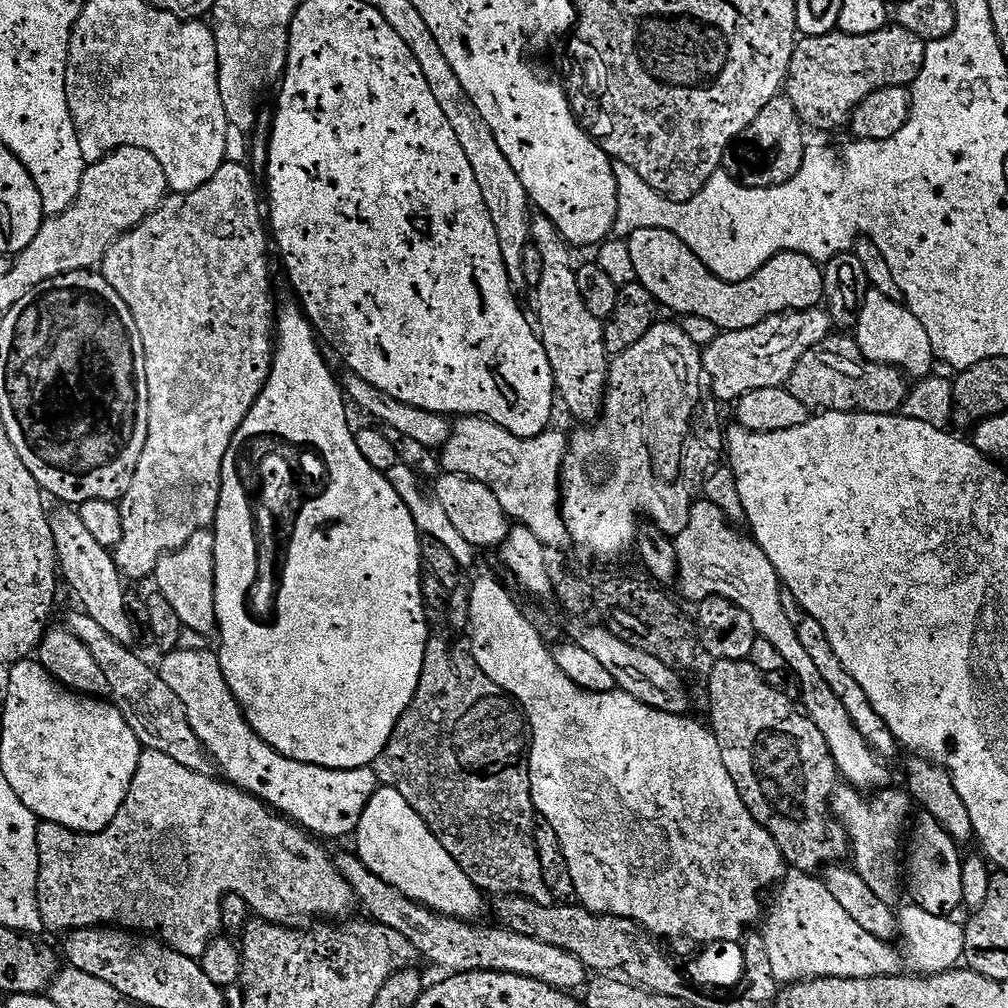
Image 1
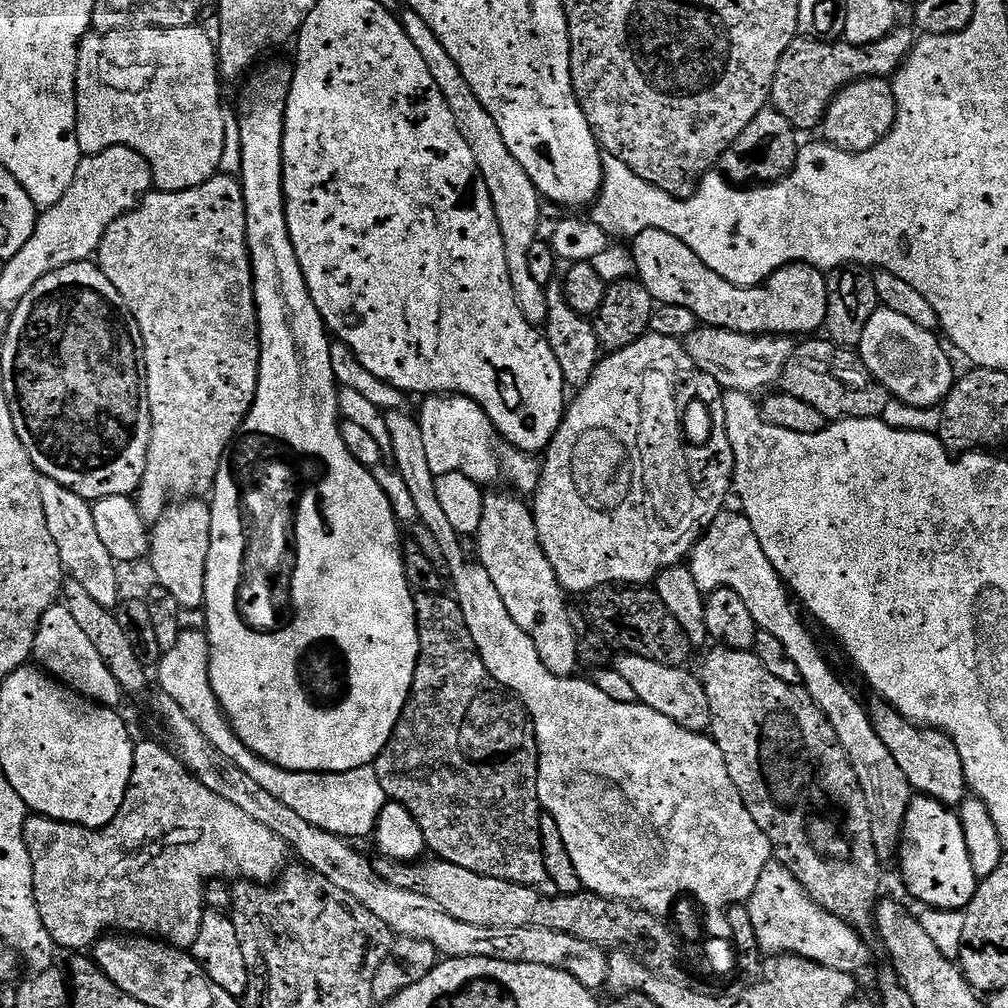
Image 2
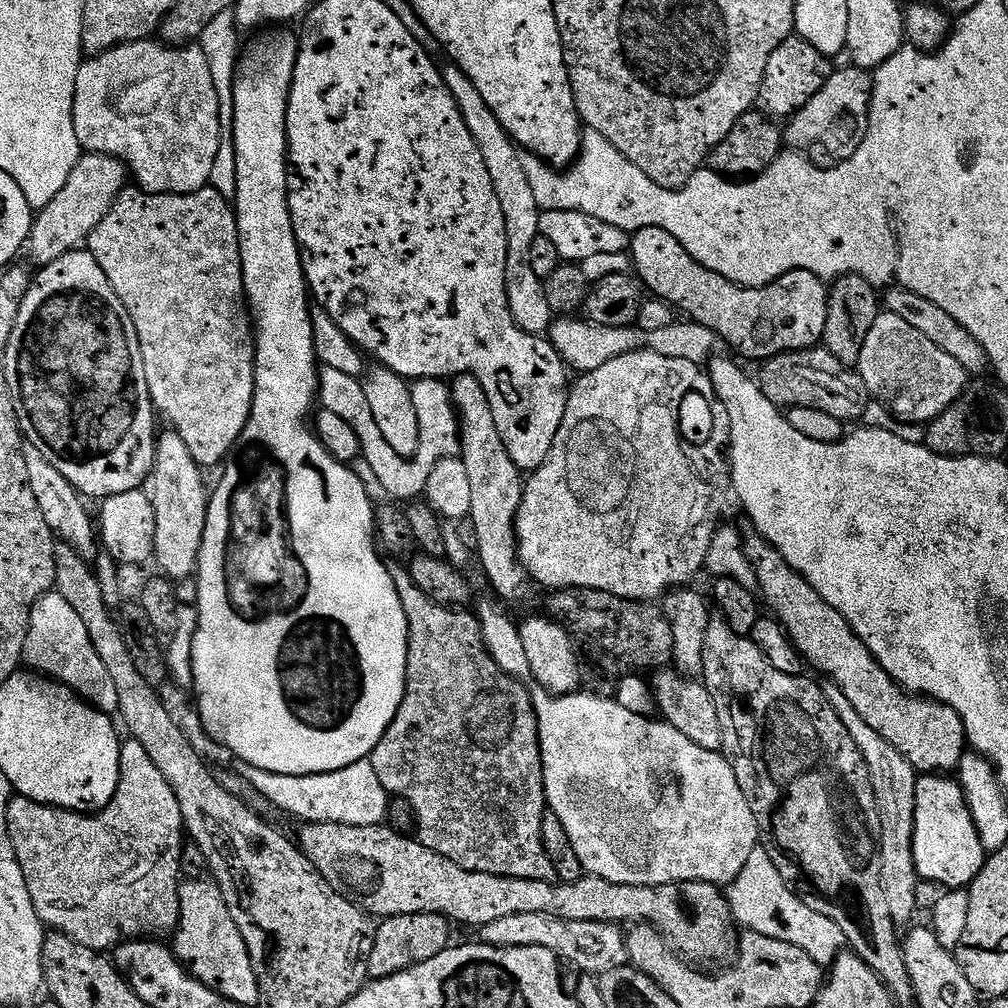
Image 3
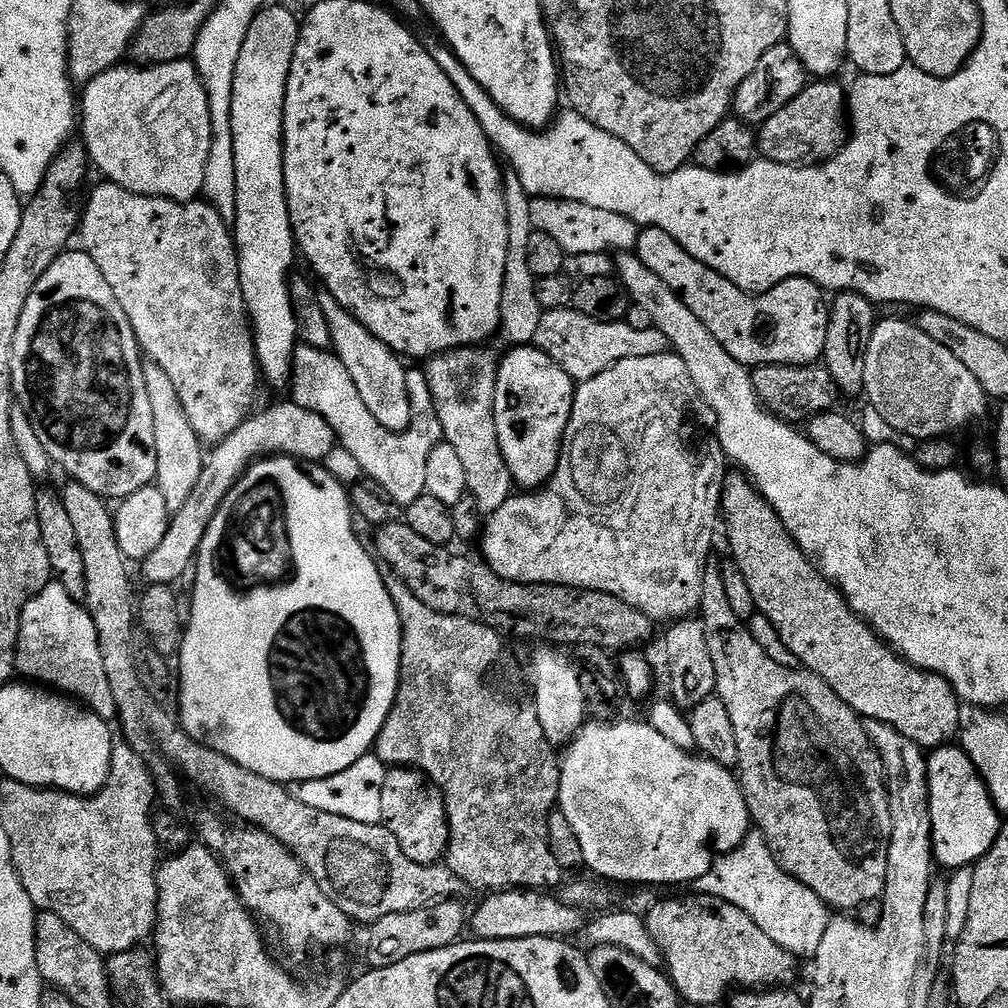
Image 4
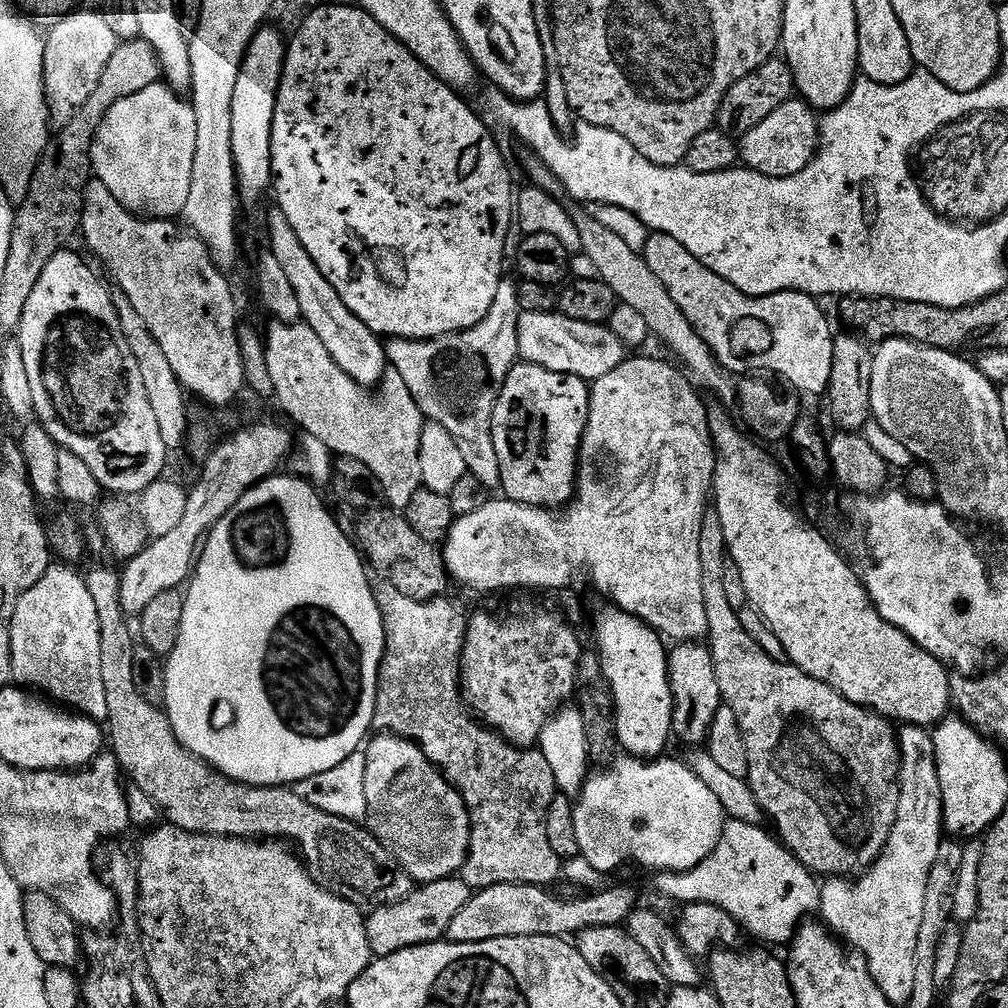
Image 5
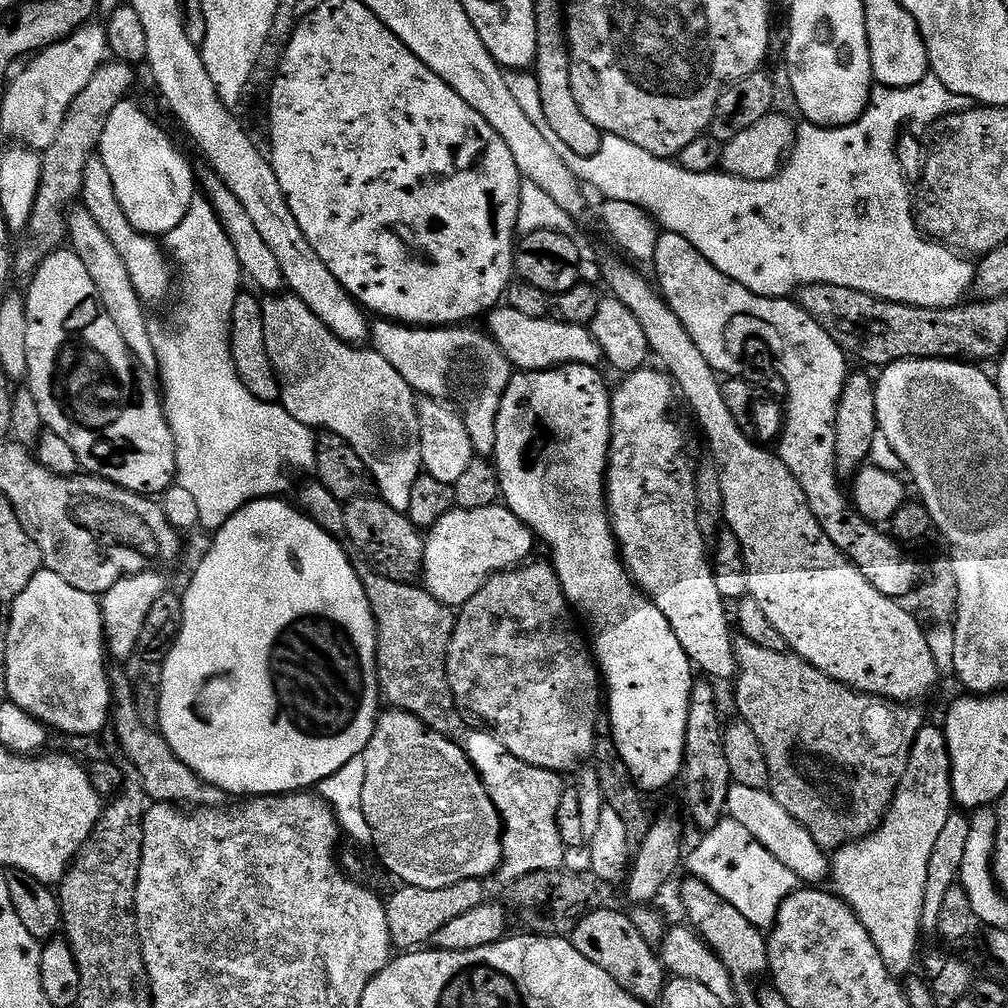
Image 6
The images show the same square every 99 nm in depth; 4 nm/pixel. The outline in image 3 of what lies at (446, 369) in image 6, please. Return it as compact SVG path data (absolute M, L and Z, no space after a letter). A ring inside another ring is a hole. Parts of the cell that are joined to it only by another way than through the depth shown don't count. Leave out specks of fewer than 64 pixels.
M448 62L443 65L444 81L450 94L456 100L458 110L478 146L482 150L482 158L486 162L486 170L490 170L490 178L494 182L494 194L498 194L498 202L502 202L502 218L506 218L506 290L514 322L531 336L543 337L554 323L554 313L550 310L550 302L546 302L544 282L530 270L530 246L534 246L534 238L541 236L538 202L534 202L534 193L530 190L530 181L526 178L526 170L522 170L522 152L510 137L507 130L498 122L498 118L482 102L482 94L466 78L466 74L456 64ZM471 374L451 381L452 403L462 421L460 452L470 478L470 519L478 533L475 555L484 567L492 588L504 600L524 600L528 596L530 577L516 555L516 515L524 497L525 477L520 467L510 458L504 440L494 422L494 410L486 398L486 390Z

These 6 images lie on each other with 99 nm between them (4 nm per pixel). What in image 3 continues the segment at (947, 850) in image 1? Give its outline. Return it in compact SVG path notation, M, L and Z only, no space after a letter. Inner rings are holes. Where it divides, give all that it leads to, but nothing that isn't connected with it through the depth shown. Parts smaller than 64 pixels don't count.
M924 774L916 781L914 806L914 866L921 881L941 884L944 890L964 890L984 869L986 853L974 826L964 791L947 775Z

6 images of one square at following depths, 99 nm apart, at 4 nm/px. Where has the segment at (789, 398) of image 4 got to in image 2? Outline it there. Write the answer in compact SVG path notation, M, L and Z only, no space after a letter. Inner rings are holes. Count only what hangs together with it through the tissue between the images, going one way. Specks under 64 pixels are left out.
M808 338L793 347L778 381L779 391L802 398L806 406L814 406L818 414L832 422L845 418L867 420L883 417L890 405L889 394L872 379L859 355L855 351L840 348L827 338L816 339L820 338Z

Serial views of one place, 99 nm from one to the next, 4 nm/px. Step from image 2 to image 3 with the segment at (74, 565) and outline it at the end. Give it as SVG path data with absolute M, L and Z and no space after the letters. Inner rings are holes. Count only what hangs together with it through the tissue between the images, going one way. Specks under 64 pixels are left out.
M25 443L23 457L26 461L26 472L29 475L30 490L33 491L38 508L53 535L75 549L84 559L95 559L98 554L98 532L93 517L91 520L88 516L84 506L85 501L80 497L79 492L67 482L66 478L63 478L62 474L59 474L58 470L54 470L54 466L47 462L42 452L33 444Z

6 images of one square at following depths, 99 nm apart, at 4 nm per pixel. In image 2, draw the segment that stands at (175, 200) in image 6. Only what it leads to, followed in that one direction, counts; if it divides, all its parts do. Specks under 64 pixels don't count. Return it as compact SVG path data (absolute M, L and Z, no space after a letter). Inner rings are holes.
M129 26L118 28L114 32L89 31L82 43L78 54L78 70L76 71L76 133L78 134L78 146L81 153L93 156L107 148L114 146L126 146L142 158L152 171L152 183L161 192L181 192L191 188L201 188L208 179L220 172L222 162L222 146L226 142L224 123L222 122L222 110L226 107L225 101L220 101L220 84L222 77L218 67L218 44L200 29L200 26L190 28L136 28Z

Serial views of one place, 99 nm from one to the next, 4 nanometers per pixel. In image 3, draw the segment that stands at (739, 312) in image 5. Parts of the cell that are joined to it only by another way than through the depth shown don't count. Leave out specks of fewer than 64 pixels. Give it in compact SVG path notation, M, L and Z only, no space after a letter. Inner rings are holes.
M658 226L631 233L631 256L635 275L655 299L672 305L677 313L685 312L691 323L706 326L723 343L725 340L737 357L763 362L783 352L817 347L824 339L830 288L806 270L793 270L765 288L743 288L703 268L674 234L658 230Z

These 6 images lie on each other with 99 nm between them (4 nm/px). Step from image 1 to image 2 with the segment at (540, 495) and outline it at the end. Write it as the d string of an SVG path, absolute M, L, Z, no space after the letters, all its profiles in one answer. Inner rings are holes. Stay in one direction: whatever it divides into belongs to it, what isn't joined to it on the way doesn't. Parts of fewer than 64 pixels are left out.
M432 394L418 411L422 442L426 442L426 459L430 462L432 473L462 474L481 486L492 484L504 471L504 480L517 493L535 493L540 481L541 461L533 453L520 452L515 446L505 447L504 457L500 460L501 437L490 418L469 396L455 394Z

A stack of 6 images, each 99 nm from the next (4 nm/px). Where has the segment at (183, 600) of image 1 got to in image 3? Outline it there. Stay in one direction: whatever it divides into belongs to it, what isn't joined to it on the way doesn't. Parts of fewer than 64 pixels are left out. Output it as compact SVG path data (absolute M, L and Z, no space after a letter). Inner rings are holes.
M168 430L165 433L156 441L156 461L150 477L150 497L157 518L154 564L169 580L181 582L195 573L196 563L200 560L210 488L204 485L205 473L190 454L186 442L182 442L177 432Z

